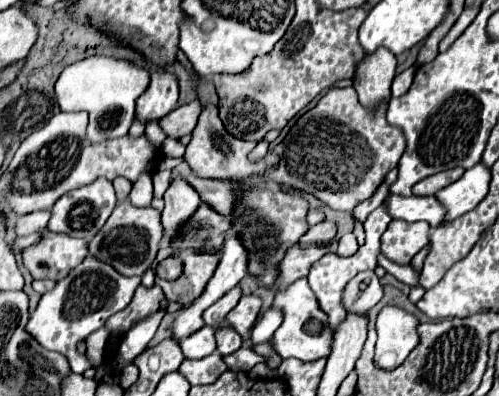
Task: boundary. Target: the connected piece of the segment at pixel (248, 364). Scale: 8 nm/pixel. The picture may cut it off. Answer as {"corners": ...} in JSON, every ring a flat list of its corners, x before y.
{"corners":[[243,346,241,350,233,352,231,356,223,356,223,362,227,364,229,370,243,370,249,372,257,362,265,362,259,354,255,354,251,348]]}

